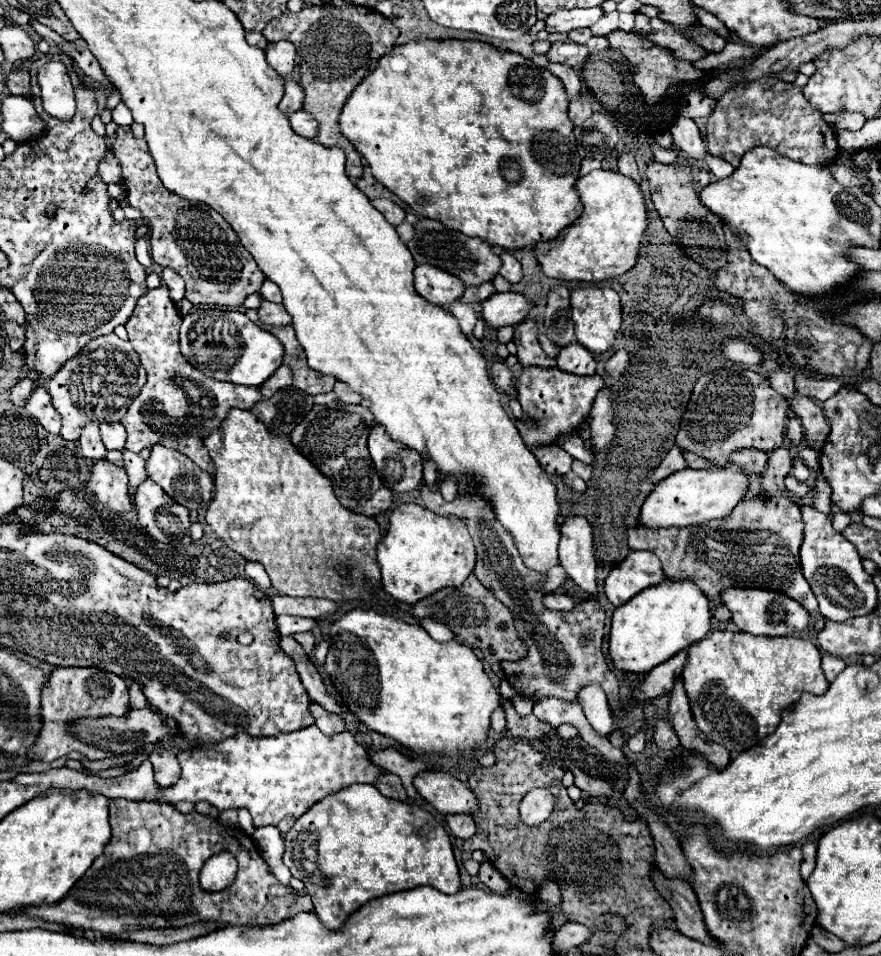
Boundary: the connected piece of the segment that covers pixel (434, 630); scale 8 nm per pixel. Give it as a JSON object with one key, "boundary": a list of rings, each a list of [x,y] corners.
{"boundary":[[[426,618],[426,620],[422,620],[420,624],[422,624],[422,626],[428,630],[428,634],[430,634],[434,640],[440,640],[440,642],[450,642],[450,640],[454,640],[452,630],[450,630],[448,626],[444,626],[444,624],[436,622],[436,620]]]}

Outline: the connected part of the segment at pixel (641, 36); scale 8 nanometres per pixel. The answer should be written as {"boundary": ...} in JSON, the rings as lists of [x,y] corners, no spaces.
{"boundary":[[[634,12],[634,20],[636,20],[636,30],[638,32],[624,32],[624,30],[614,30],[606,36],[606,40],[610,42],[610,48],[622,52],[626,56],[626,60],[630,62],[632,66],[632,76],[634,76],[634,84],[642,90],[642,96],[644,96],[644,102],[648,106],[654,106],[660,102],[660,98],[668,92],[668,88],[680,80],[686,80],[686,82],[692,82],[692,80],[698,80],[702,78],[706,72],[704,70],[698,70],[692,62],[688,60],[680,60],[674,56],[672,50],[664,48],[664,46],[658,46],[654,44],[648,34],[652,32],[652,26],[650,26],[650,18],[642,12]]]}

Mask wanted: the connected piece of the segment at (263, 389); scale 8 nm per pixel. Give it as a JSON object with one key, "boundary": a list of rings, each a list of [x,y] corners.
{"boundary":[[[282,364],[282,366],[260,386],[260,394],[262,394],[264,400],[268,400],[276,390],[286,388],[286,386],[290,386],[290,384],[292,384],[292,372],[290,372],[290,368],[288,368],[286,364]]]}

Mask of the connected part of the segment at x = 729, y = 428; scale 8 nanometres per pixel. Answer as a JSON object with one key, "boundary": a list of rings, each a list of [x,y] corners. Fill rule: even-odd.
{"boundary":[[[730,364],[726,368],[702,374],[696,380],[694,390],[690,394],[688,408],[682,416],[682,424],[680,424],[680,432],[676,436],[676,444],[688,452],[694,452],[694,454],[700,454],[700,456],[712,460],[718,466],[726,466],[730,460],[730,454],[736,450],[754,448],[754,450],[770,452],[770,450],[778,448],[780,444],[784,444],[788,420],[790,420],[790,404],[784,396],[780,396],[770,386],[770,380],[766,376],[762,376],[754,370],[746,370],[738,364]]]}

